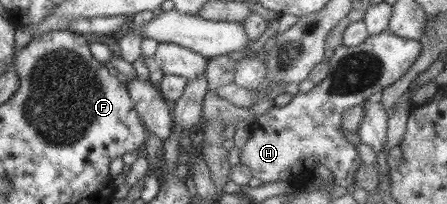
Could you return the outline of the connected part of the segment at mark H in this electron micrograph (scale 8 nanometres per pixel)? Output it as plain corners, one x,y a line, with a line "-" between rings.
385,30
377,35
368,35
363,43
353,47
341,45
328,53
329,61
327,76
318,84
314,84
306,93
296,93
282,107
273,106
252,121
252,128
245,144
239,149
239,163
251,170
251,175
262,183
286,181
289,183
295,176
301,176
300,170
312,171
315,165
325,165
331,172
335,185
347,187
353,183
353,177
360,165
359,156
354,144
345,140
339,127
342,113
352,105
361,104
363,99
376,97
391,83
400,79
411,63
421,53
420,40
400,38

